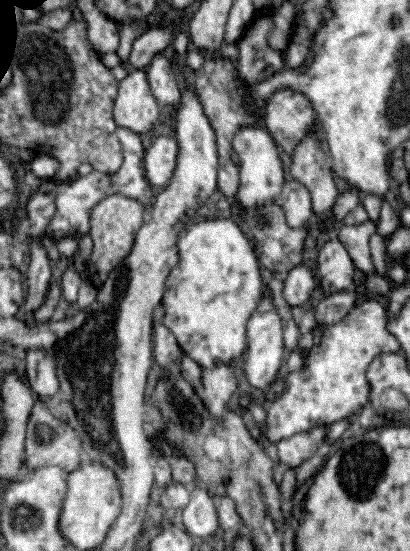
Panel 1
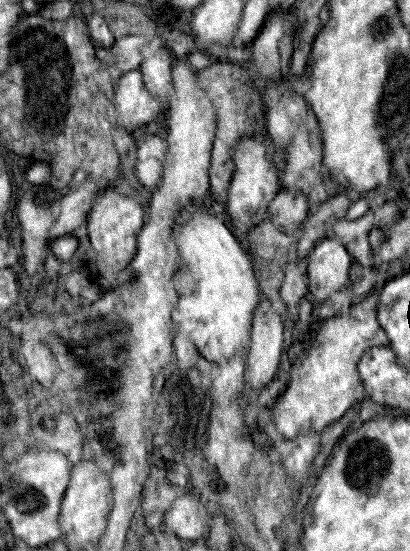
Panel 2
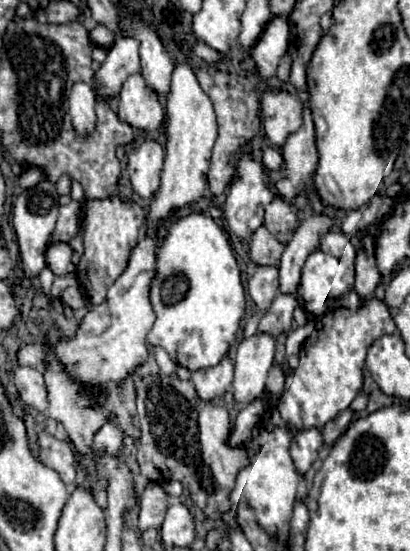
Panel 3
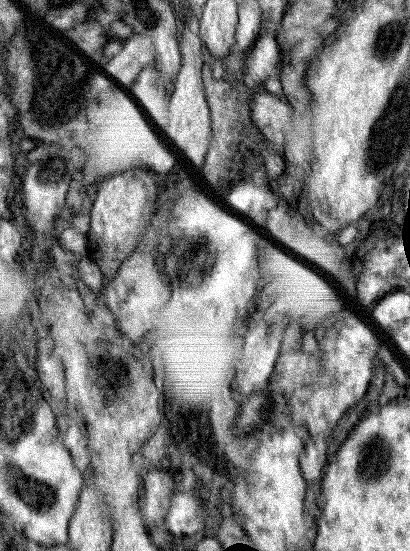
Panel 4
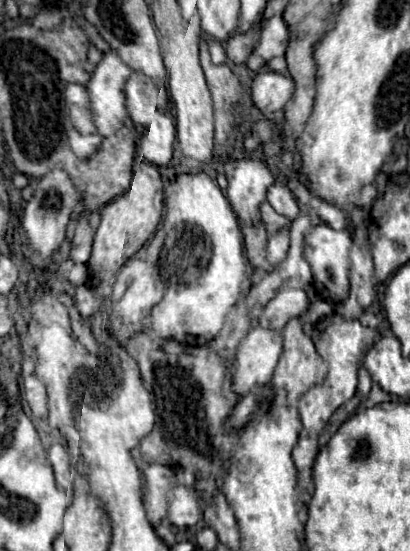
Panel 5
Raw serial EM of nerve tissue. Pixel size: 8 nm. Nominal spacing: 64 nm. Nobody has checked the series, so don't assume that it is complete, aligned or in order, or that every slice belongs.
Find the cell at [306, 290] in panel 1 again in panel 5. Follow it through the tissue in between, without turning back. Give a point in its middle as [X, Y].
[294, 303]

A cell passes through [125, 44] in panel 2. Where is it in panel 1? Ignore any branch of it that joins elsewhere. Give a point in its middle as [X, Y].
[155, 41]

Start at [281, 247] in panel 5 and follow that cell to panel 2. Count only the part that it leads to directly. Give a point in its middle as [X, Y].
[272, 278]

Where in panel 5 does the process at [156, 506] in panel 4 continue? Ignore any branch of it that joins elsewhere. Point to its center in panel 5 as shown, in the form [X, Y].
[159, 478]

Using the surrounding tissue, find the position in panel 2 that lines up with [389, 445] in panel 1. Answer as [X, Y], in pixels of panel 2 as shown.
[394, 441]

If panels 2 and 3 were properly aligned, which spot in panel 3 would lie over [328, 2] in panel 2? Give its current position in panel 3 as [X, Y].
[330, 11]

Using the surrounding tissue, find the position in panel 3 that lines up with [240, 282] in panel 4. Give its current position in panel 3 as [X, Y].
[222, 306]

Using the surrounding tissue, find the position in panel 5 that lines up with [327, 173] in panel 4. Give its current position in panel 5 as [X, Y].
[333, 136]

